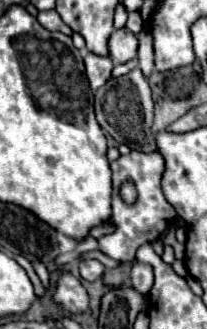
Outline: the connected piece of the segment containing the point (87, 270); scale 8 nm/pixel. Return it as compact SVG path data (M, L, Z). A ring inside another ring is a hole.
M81 260L81 262L79 262L81 278L85 278L85 280L89 280L89 282L93 282L93 280L101 278L103 270L105 270L105 268L103 268L103 264L101 264L101 262L97 262L97 260Z

